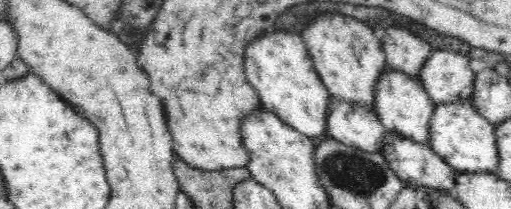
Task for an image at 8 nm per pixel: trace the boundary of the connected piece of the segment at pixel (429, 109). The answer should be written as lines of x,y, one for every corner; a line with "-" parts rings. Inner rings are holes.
384,69
382,78
378,80
374,89
373,110
378,115
380,122
388,132
398,133
403,138
410,138
415,142
431,146
429,130
436,103
429,97
417,78
404,72

